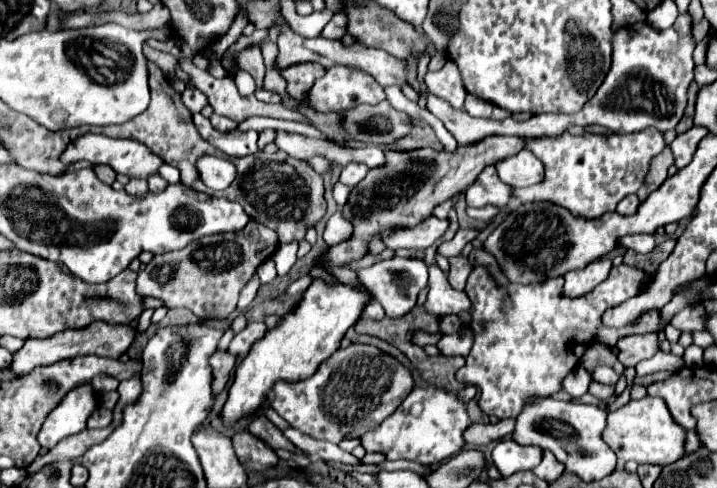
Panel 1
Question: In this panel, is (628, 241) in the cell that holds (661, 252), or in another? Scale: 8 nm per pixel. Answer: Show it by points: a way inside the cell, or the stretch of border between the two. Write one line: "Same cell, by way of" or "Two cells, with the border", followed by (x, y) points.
Two cells, with the border (627, 249), (634, 250), (639, 254), (650, 254), (657, 247), (657, 244)

